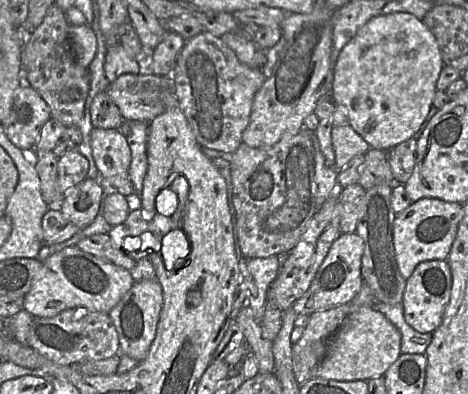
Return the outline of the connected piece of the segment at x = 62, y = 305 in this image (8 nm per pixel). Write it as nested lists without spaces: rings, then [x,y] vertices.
[[[70,246],[52,254],[43,262],[36,281],[24,296],[23,309],[33,317],[44,318],[77,307],[109,313],[134,282],[129,270]]]

